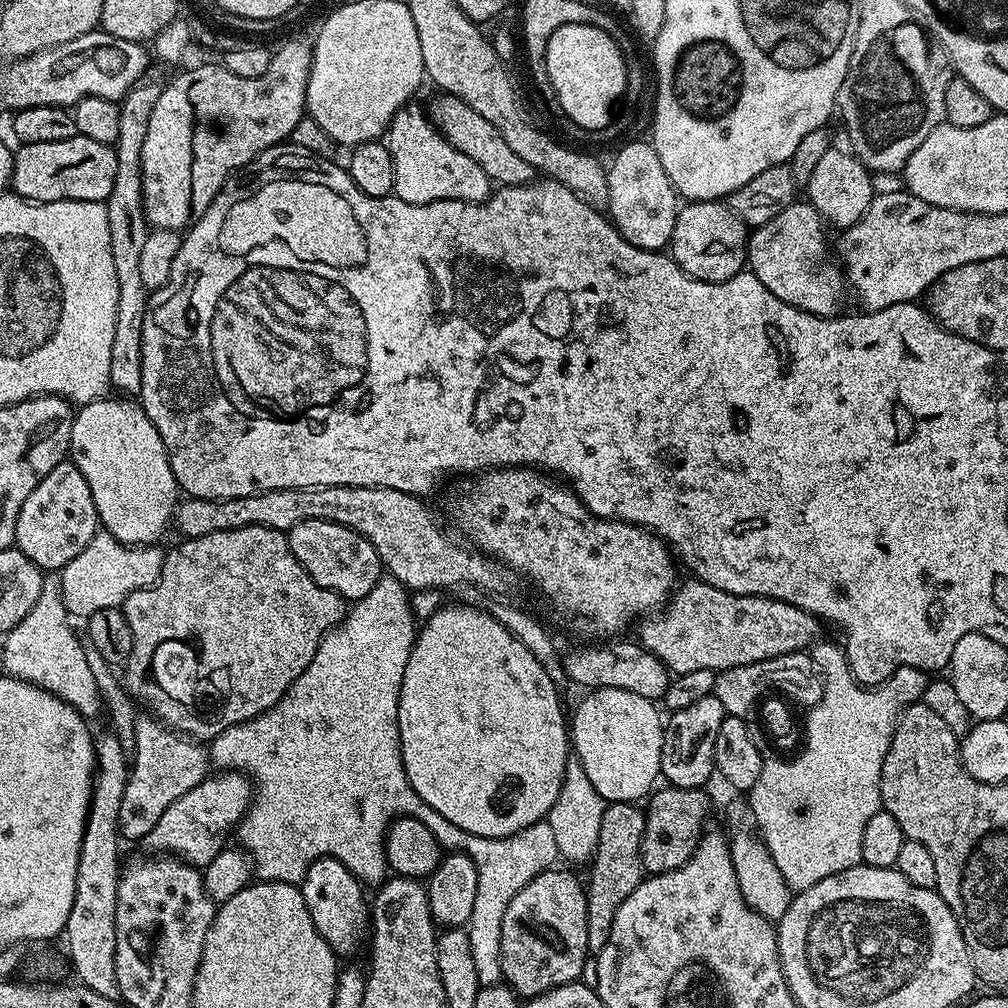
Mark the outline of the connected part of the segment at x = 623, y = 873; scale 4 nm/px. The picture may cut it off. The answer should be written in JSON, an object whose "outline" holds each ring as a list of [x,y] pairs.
{"outline":[[[632,802],[627,803],[609,803],[605,807],[602,830],[598,830],[598,850],[593,854],[587,869],[586,942],[588,951],[592,954],[599,954],[602,946],[606,946],[610,938],[610,926],[614,926],[614,914],[618,914],[618,906],[622,906],[622,902],[626,902],[626,898],[634,894],[634,890],[646,876],[644,869],[640,867],[644,808]]]}

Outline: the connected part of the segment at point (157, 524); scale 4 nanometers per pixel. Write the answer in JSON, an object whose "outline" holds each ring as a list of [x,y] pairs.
{"outline":[[[132,398],[108,399],[92,400],[73,415],[70,460],[78,470],[82,470],[82,478],[86,478],[90,486],[96,515],[103,531],[123,544],[152,546],[160,542],[164,536],[164,527],[171,520],[173,523],[178,512],[178,489],[174,470],[170,470],[162,434],[158,434],[154,422],[144,413],[139,403]]]}

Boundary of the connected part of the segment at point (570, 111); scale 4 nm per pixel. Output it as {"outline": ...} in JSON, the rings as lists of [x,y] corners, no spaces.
{"outline":[[[567,24],[550,34],[546,74],[554,86],[555,103],[560,104],[561,110],[578,127],[595,134],[614,119],[616,103],[621,103],[627,86],[628,65],[614,38],[606,31],[598,26]]]}

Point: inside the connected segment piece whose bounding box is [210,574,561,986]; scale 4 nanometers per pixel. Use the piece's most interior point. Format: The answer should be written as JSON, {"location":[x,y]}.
{"location":[325,762]}

